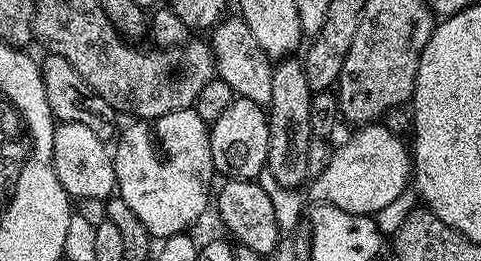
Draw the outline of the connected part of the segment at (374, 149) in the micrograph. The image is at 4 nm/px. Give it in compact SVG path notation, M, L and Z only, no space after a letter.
M376 122L358 127L339 148L332 151L329 165L317 177L312 179L308 187L314 203L331 204L345 212L355 215L373 216L377 210L389 206L390 202L399 198L410 185L413 176L413 156L404 144L405 140L388 130L382 123Z

